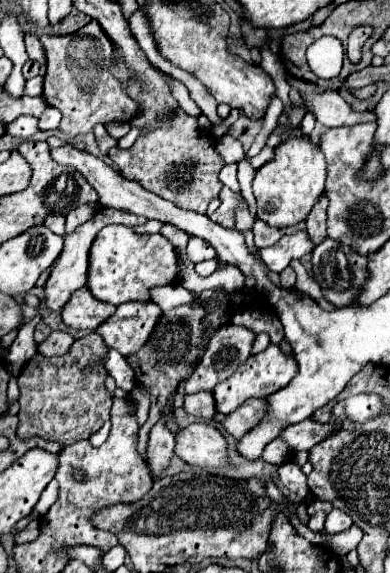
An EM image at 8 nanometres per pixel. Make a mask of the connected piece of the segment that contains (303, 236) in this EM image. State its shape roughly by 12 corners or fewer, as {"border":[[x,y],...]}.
{"border":[[301,231],[259,249],[269,271],[281,273],[315,245]]}

